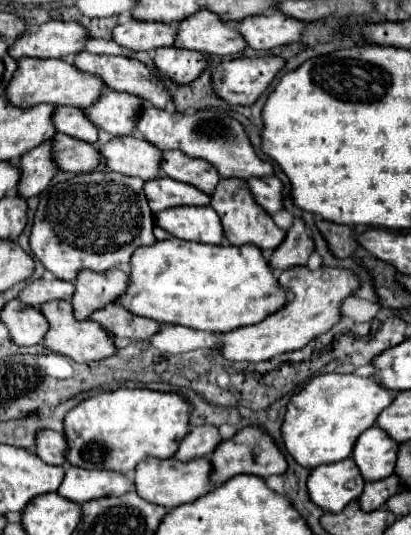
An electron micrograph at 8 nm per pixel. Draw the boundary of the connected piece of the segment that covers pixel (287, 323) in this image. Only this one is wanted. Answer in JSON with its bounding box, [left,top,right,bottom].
[219,266,361,362]

